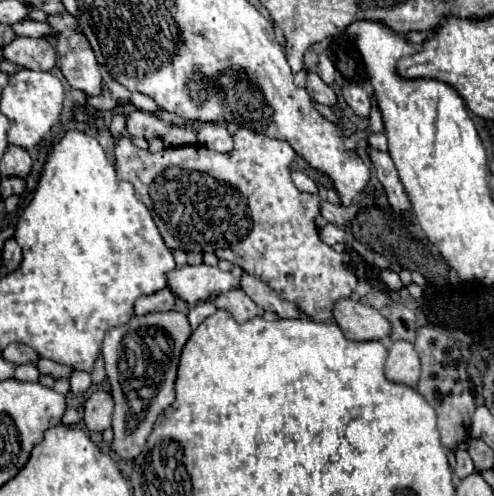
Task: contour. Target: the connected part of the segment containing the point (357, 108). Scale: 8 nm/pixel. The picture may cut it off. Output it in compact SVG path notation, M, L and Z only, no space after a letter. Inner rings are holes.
M344 80L342 82L342 96L346 100L346 104L358 114L358 116L368 116L370 114L370 98L368 98L368 92L364 88L360 88L356 82L348 82Z

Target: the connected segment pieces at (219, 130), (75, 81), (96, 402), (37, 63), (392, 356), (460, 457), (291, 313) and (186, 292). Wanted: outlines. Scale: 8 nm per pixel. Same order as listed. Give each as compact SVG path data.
M204 124L198 130L198 144L218 150L218 152L230 152L232 150L232 136L220 124Z
M58 12L58 14L48 14L48 26L54 30L54 38L56 38L56 52L60 56L60 68L62 68L62 74L66 76L68 84L72 88L78 88L82 90L86 96L98 96L102 92L102 86L104 86L104 80L102 80L102 74L100 74L100 68L98 68L98 62L96 62L96 56L94 56L94 50L88 42L88 38L84 36L84 32L80 30L80 24L78 20L70 14L70 12Z
M98 388L90 394L90 398L84 402L84 424L90 432L104 432L110 428L114 410L114 398L104 388Z
M14 38L4 46L4 58L30 70L52 70L56 52L46 38Z
M398 340L392 344L386 360L386 378L416 388L416 382L420 378L420 360L414 344L406 340Z
M456 450L456 476L464 478L472 472L474 472L474 464L472 464L472 458L468 456L468 452L466 450Z
M242 274L240 276L240 288L262 308L262 310L270 310L276 312L280 318L298 318L300 310L294 304L288 304L286 300L282 300L268 284L260 282L258 278L250 276L250 274Z
M184 264L168 272L166 280L170 292L176 298L188 304L198 304L216 298L222 292L238 288L238 270L222 272L218 266Z

